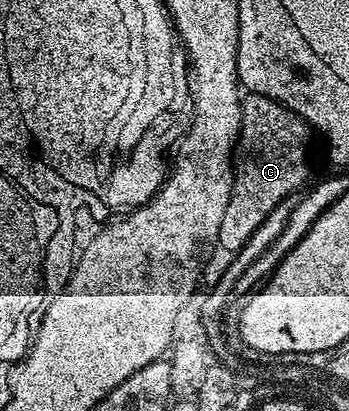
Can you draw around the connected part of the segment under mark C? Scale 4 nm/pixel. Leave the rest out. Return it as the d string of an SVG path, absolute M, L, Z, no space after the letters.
M249 94L240 105L240 138L234 148L234 174L232 192L226 205L226 214L222 216L222 225L218 225L216 243L227 253L234 253L250 241L250 233L266 221L266 213L274 205L282 202L287 195L297 194L300 186L308 179L308 134L310 128L299 115L289 111L283 103L267 99L265 95Z

